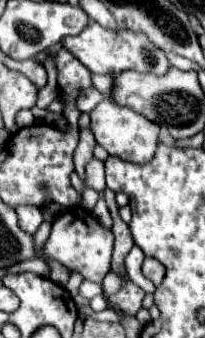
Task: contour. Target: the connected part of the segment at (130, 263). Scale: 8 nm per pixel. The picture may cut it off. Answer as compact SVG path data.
M134 245L132 251L126 255L126 271L128 271L128 277L130 277L144 293L152 295L152 293L156 291L156 287L152 285L152 281L148 281L148 279L144 277L142 269L140 269L142 261L144 261L144 253Z

